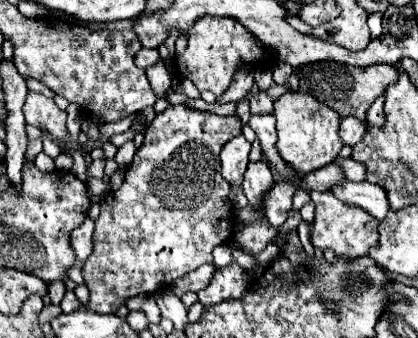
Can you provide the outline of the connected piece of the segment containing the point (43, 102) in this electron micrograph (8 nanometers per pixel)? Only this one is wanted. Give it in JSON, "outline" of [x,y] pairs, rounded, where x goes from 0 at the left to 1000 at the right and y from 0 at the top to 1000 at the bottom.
{"outline":[[[67,272],[62,308],[57,308],[57,343],[62,361],[77,373],[100,379],[105,391],[115,391],[120,402],[129,402],[139,414],[139,432],[148,444],[163,450],[163,462],[177,462],[182,450],[196,450],[196,462],[211,462],[220,450],[220,426],[206,420],[201,432],[187,414],[172,414],[158,379],[158,331],[144,325],[129,296],[100,284],[100,278],[81,278]]]}

